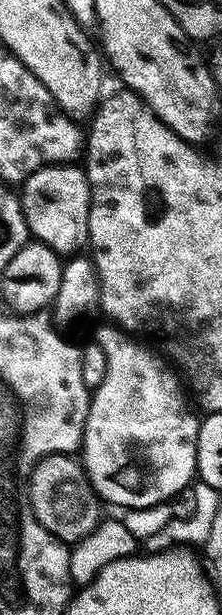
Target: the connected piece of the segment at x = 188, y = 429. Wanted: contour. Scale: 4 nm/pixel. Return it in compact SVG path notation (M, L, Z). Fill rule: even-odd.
M103 322L96 330L93 340L101 346L101 350L105 350L107 369L105 382L101 382L101 386L94 389L91 409L83 431L81 463L87 469L87 477L99 493L100 501L108 505L116 504L119 510L151 507L163 501L170 501L171 497L196 479L200 417L191 413L192 405L189 403L188 393L176 369L158 351L150 352L145 345L135 341L138 339L134 335L111 322Z

